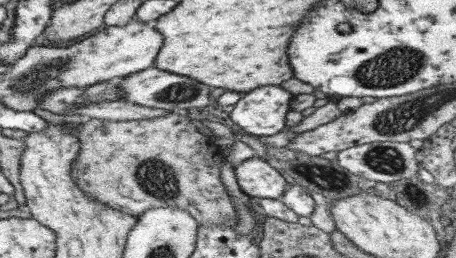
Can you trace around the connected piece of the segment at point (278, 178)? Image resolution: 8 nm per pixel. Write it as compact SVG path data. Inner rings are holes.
M255 156L235 165L235 177L241 191L250 198L276 199L288 189L288 184L276 168Z

